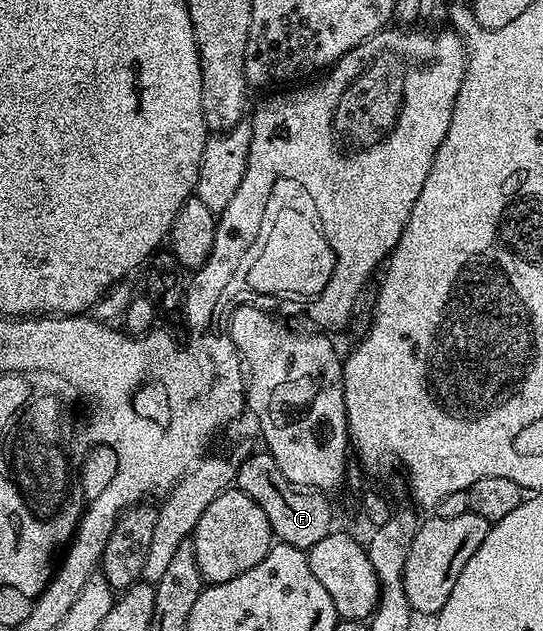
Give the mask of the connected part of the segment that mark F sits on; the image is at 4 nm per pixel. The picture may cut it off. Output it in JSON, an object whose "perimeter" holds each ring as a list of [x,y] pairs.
{"perimeter":[[[256,450],[238,467],[236,487],[247,494],[267,514],[274,537],[282,544],[302,550],[315,546],[334,527],[333,508],[324,491],[310,490],[290,482],[287,474],[279,470],[279,462],[267,450]]]}

